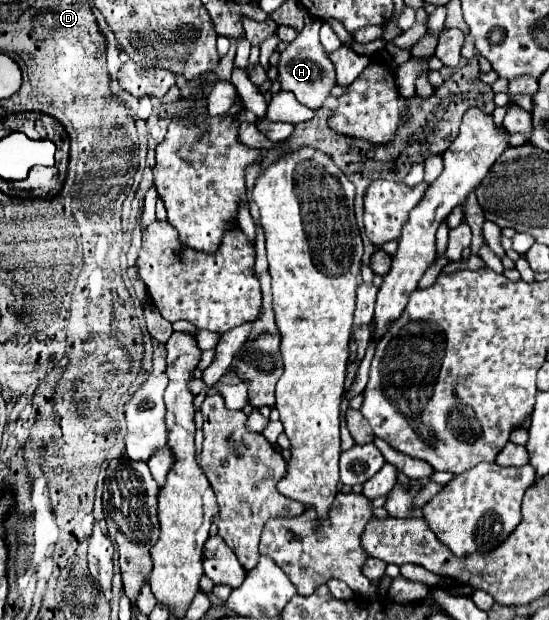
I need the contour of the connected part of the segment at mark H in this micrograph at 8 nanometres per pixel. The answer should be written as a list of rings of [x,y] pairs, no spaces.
[[[307,16],[303,32],[293,42],[287,44],[287,48],[281,52],[279,64],[277,64],[281,90],[295,94],[295,98],[311,110],[317,110],[335,86],[335,68],[333,68],[327,52],[323,50],[321,42],[319,42],[321,24],[323,24],[323,20],[319,20],[315,16]]]

